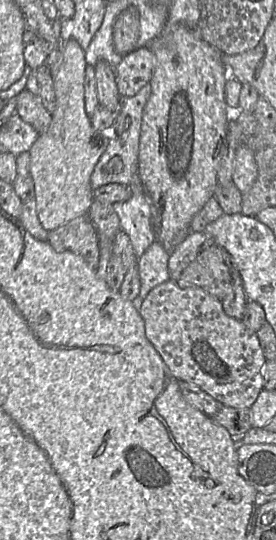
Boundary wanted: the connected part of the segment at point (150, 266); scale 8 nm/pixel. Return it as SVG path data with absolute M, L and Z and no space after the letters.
M158 241L149 246L138 259L140 292L132 303L139 310L149 292L157 285L169 279L168 260L170 253Z

